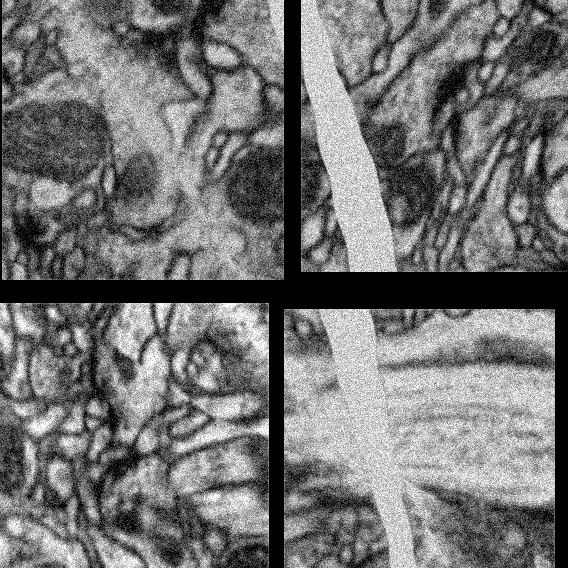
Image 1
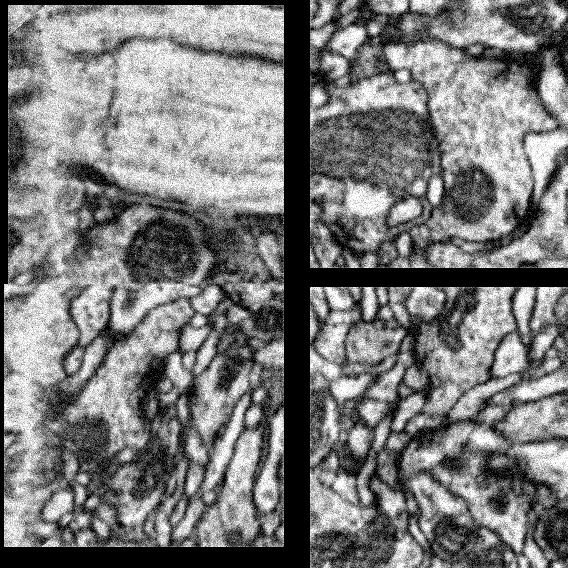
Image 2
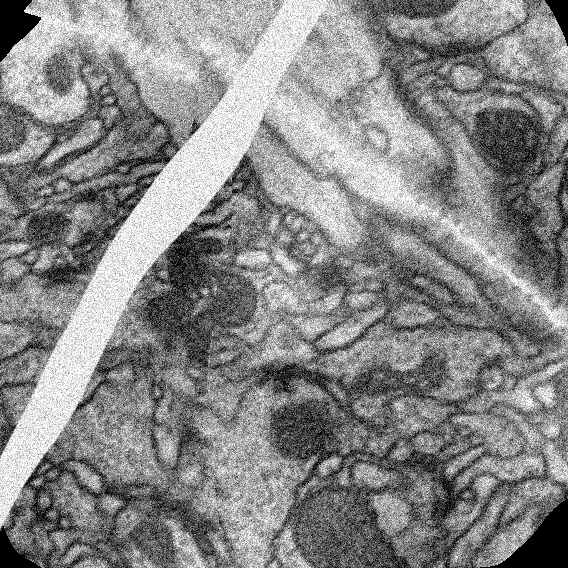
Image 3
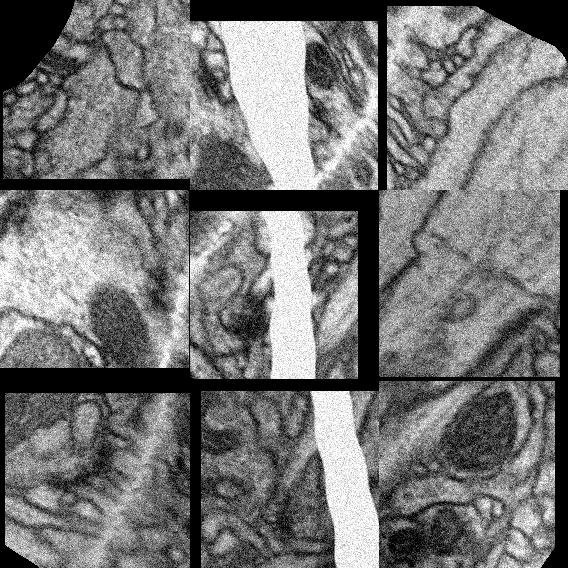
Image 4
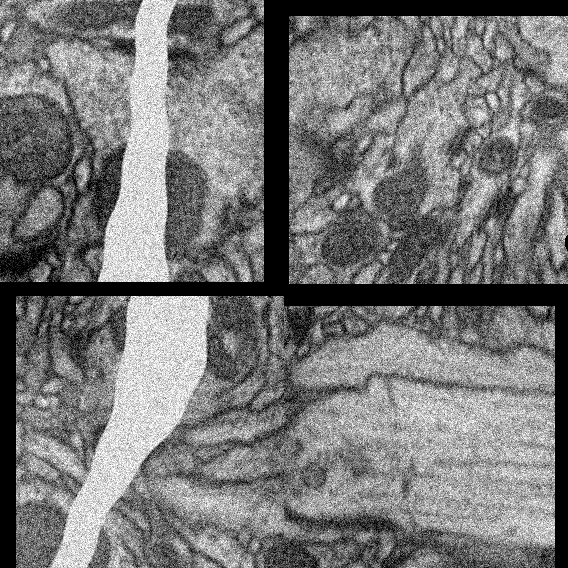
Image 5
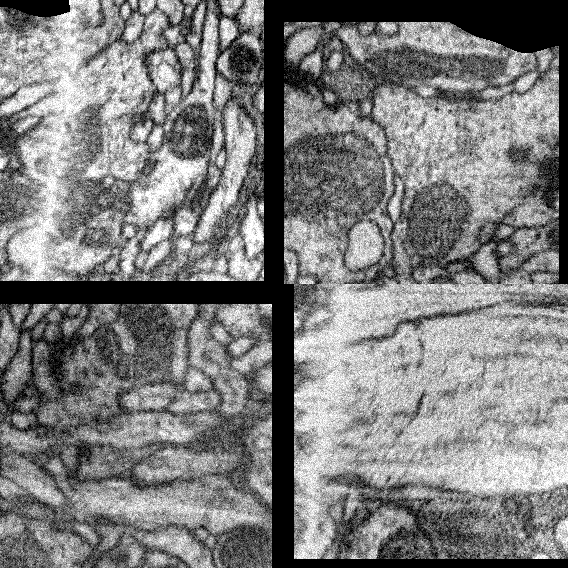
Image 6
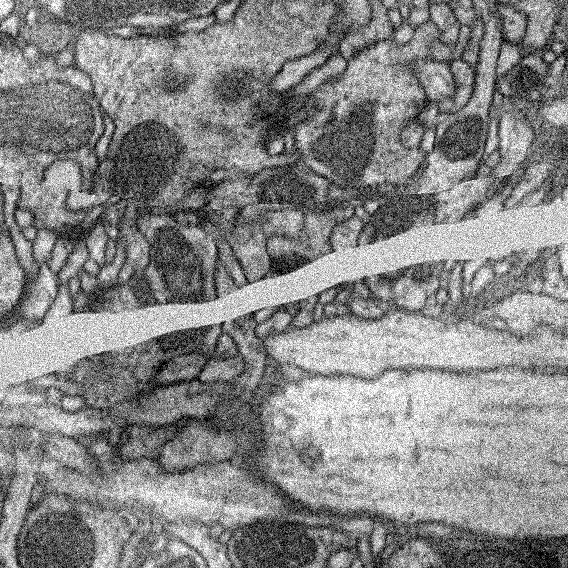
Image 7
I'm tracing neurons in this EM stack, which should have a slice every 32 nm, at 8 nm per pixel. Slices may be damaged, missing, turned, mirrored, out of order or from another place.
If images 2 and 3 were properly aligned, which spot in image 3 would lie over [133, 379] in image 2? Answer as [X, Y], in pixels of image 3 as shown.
[73, 290]

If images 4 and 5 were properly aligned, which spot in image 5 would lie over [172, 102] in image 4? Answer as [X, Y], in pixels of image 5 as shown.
[409, 141]

